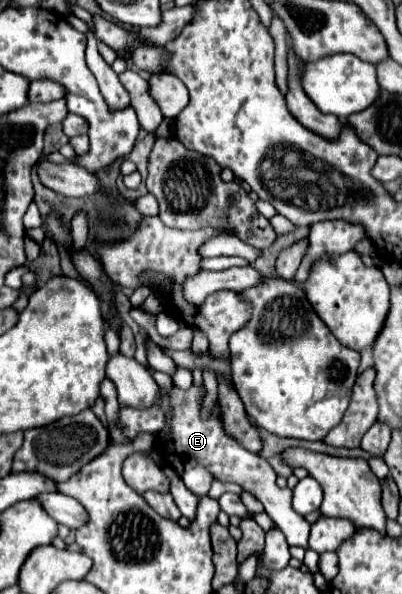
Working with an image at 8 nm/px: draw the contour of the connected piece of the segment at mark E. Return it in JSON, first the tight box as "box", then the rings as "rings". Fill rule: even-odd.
{"box":[158,387,318,573],"rings":[[[190,387],[188,391],[172,389],[170,399],[174,405],[174,417],[172,417],[172,431],[166,437],[158,435],[158,443],[164,445],[164,457],[166,461],[178,471],[184,485],[198,497],[206,495],[210,491],[212,479],[221,482],[233,482],[252,493],[260,503],[264,505],[264,511],[272,517],[272,521],[278,525],[278,529],[286,535],[286,541],[290,545],[300,545],[306,551],[304,563],[310,567],[312,573],[318,571],[318,555],[308,547],[310,537],[310,523],[298,515],[292,507],[292,491],[290,489],[278,489],[276,487],[276,473],[274,469],[259,455],[240,447],[232,437],[228,437],[218,421],[218,407],[214,409],[212,417],[202,421],[200,419],[200,407],[202,407],[204,389]]]}

